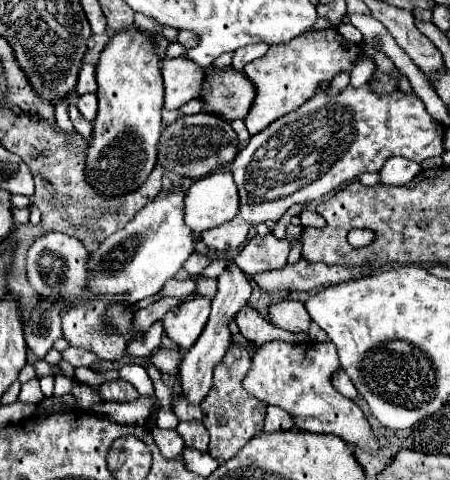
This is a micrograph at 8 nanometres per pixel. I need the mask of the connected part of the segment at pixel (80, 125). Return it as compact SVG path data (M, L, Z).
M71 104L69 106L69 116L71 116L71 122L73 122L73 128L83 136L83 138L91 138L91 132L93 132L93 126L91 126L91 122L87 122L87 120L83 120L83 116L81 116L81 112L77 110L77 106L75 104Z

